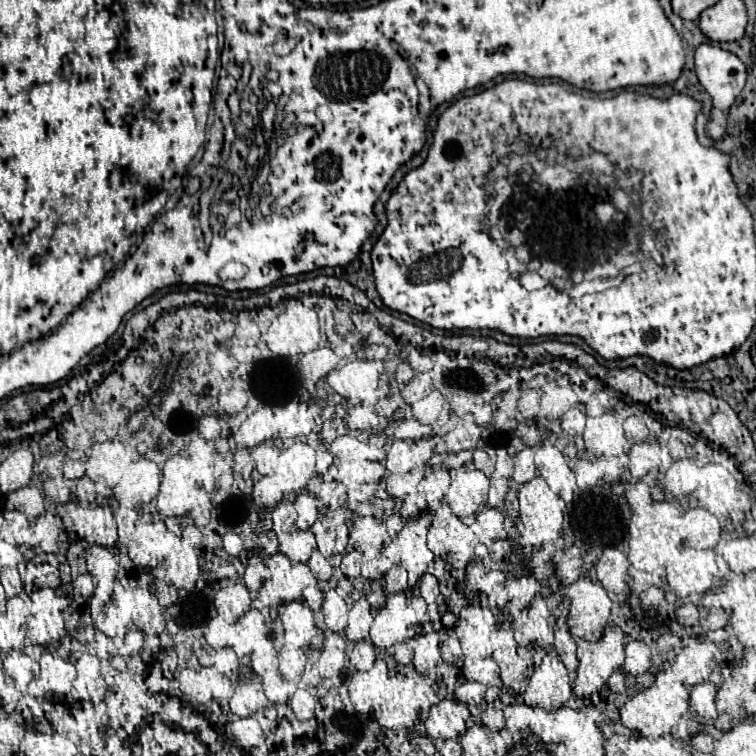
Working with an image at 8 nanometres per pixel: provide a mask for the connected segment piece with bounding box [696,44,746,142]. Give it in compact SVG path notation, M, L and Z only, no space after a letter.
M704 44L696 50L696 72L698 72L698 80L700 84L708 90L713 102L710 118L706 124L705 132L708 138L712 138L714 142L722 140L726 134L726 120L728 120L728 110L734 102L734 98L740 94L740 90L744 88L746 82L746 66L742 64L742 60L738 56L734 56L732 52L726 52L718 46L710 46Z

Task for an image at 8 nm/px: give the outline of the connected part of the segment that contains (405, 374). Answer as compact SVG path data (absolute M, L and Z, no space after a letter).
M401 361L397 366L396 379L399 384L408 383L415 374L415 371L406 361Z

